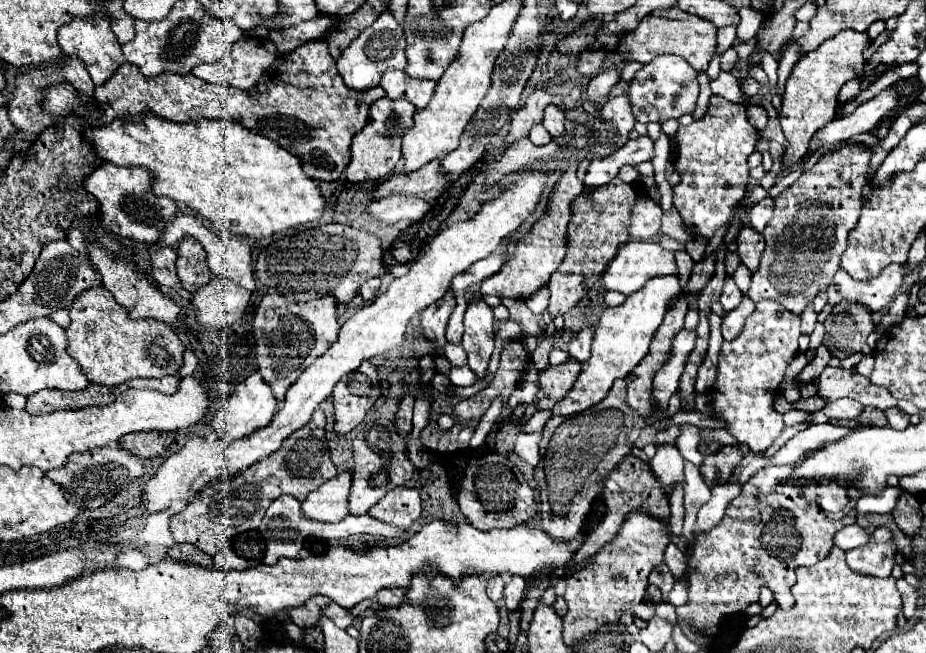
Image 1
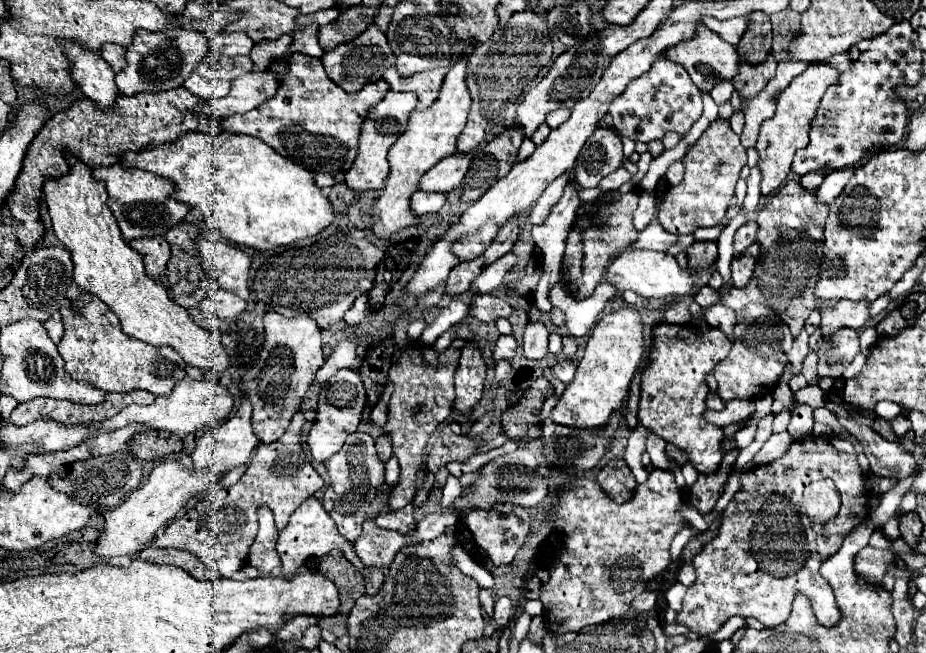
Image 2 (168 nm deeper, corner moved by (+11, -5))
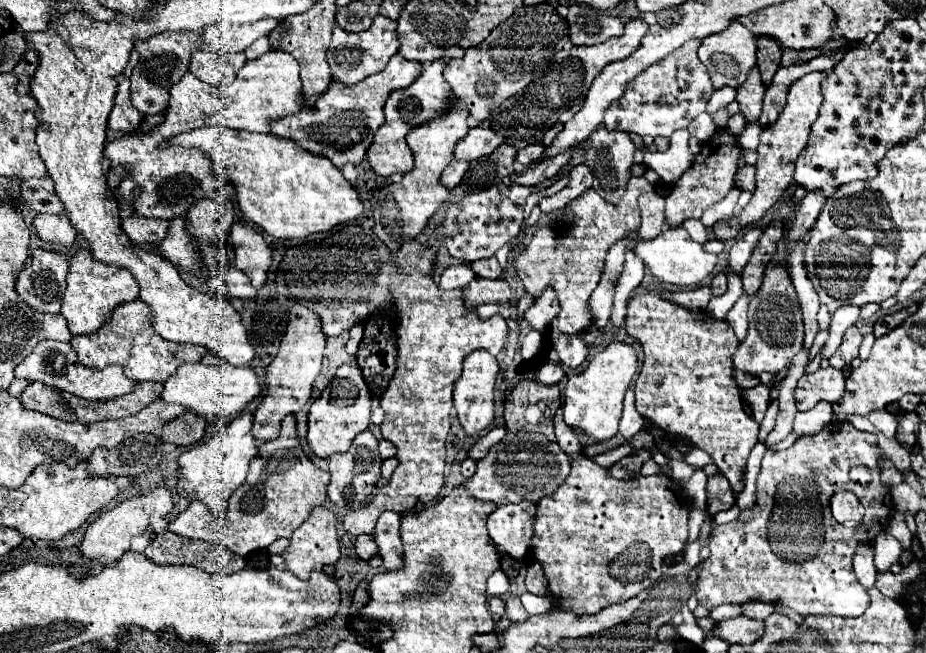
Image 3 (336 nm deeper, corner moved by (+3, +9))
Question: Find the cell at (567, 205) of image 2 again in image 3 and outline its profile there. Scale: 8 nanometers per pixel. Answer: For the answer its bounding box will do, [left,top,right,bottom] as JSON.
[525,289,559,332]

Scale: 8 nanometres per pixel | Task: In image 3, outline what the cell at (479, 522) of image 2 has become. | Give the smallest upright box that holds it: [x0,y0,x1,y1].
[487,502,535,558]

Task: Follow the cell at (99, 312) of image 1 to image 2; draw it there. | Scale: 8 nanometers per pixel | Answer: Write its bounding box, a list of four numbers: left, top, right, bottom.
[57,292,185,396]

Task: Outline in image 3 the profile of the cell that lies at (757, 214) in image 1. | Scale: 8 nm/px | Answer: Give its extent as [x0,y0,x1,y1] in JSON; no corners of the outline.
[729,228,763,274]

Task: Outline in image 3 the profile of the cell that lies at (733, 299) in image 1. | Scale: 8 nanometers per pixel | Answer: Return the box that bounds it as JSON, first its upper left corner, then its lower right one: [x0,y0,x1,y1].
[727,296,749,340]

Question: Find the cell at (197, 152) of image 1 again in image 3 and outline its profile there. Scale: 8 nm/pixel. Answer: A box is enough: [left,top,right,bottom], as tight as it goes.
[171,126,363,238]

